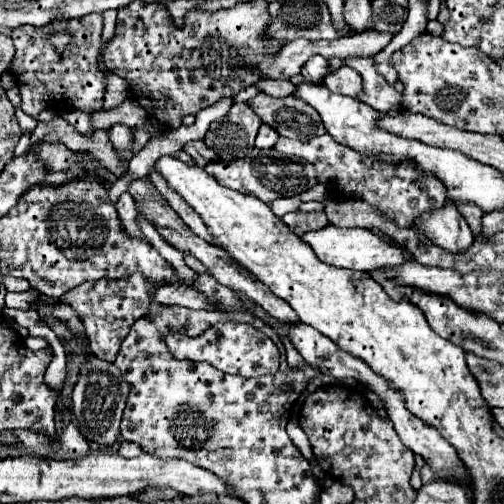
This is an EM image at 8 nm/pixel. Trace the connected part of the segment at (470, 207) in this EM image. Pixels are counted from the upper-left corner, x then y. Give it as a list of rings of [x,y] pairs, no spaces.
[[[466,202],[466,204],[456,204],[456,208],[458,208],[460,214],[466,218],[472,234],[474,234],[474,236],[480,236],[480,234],[482,234],[482,216],[484,216],[484,212],[482,212],[476,204],[470,204],[470,202]]]

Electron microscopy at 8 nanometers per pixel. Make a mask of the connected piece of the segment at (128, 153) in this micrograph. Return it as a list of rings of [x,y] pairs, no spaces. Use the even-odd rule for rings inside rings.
[[[124,124],[112,126],[110,128],[110,140],[112,140],[112,144],[114,144],[114,148],[116,148],[116,152],[120,156],[124,156],[126,160],[132,158],[132,150],[130,150],[130,146],[132,146],[132,132],[130,132],[128,126],[124,126]]]

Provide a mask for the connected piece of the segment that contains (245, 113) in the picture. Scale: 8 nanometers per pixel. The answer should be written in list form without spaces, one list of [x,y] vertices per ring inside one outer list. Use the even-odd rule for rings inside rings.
[[[236,102],[224,118],[210,124],[204,142],[216,150],[222,160],[244,158],[254,148],[254,138],[260,124],[260,116],[248,102]]]

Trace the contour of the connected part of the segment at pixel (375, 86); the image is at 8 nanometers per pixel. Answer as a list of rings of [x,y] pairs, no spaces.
[[[348,58],[348,66],[352,66],[356,72],[362,76],[362,92],[356,96],[356,100],[366,102],[368,106],[388,112],[392,106],[402,102],[402,96],[390,86],[378,72],[376,72],[376,62],[374,58]]]

